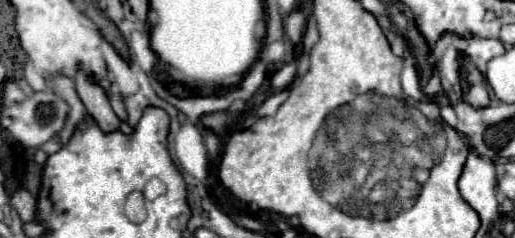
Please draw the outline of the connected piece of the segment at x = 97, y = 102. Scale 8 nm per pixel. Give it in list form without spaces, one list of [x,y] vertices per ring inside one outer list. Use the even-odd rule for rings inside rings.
[[[80,72],[74,80],[76,84],[76,92],[86,108],[86,114],[98,124],[98,128],[102,128],[102,132],[116,132],[120,130],[120,120],[114,114],[114,110],[110,108],[110,102],[104,94],[104,90],[92,82],[88,82],[86,74]]]

